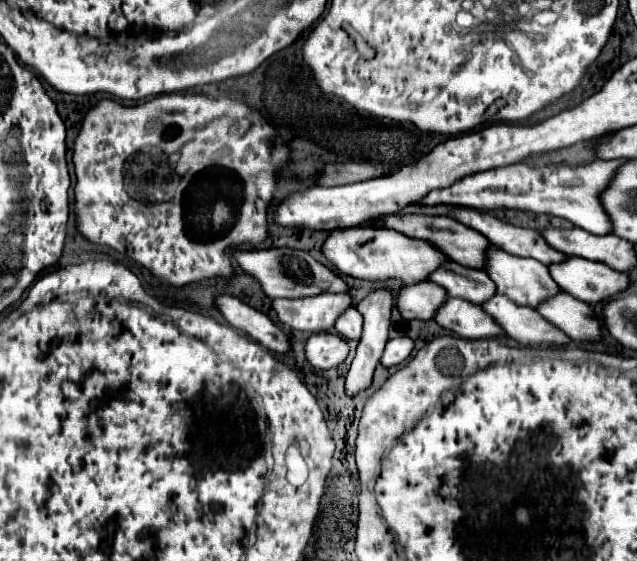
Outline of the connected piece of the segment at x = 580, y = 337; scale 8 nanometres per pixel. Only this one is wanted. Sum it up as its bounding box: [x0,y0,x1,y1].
[538,293,602,341]

